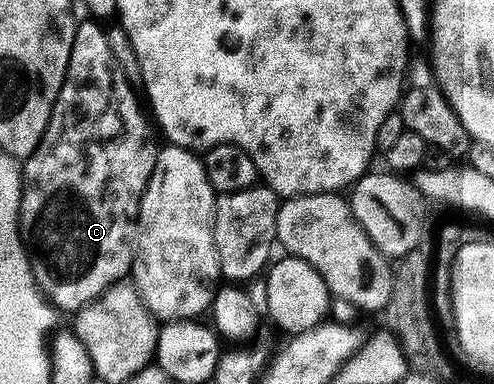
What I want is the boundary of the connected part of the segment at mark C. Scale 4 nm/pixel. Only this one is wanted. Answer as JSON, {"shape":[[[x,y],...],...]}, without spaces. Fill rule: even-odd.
{"shape":[[[86,18],[83,24],[81,21],[75,27],[72,54],[68,58],[68,70],[66,71],[64,82],[60,86],[60,94],[52,106],[52,114],[48,118],[48,126],[44,130],[44,134],[40,138],[34,153],[26,157],[21,165],[22,201],[18,211],[18,230],[22,233],[22,245],[30,254],[30,265],[39,288],[49,297],[55,309],[62,310],[62,308],[67,308],[70,314],[77,313],[78,309],[83,308],[85,304],[91,304],[97,296],[102,295],[103,290],[119,283],[125,277],[122,275],[125,272],[127,275],[131,271],[136,251],[135,245],[132,243],[132,229],[138,219],[138,207],[142,201],[142,195],[146,192],[146,183],[149,182],[152,170],[156,166],[159,150],[159,145],[157,143],[154,144],[155,129],[152,127],[151,117],[148,115],[140,96],[140,101],[138,101],[138,96],[134,93],[137,92],[135,85],[127,80],[124,70],[118,65],[116,58],[112,58],[112,50],[108,50],[108,38],[103,25],[100,26],[98,24],[101,23]]]}

